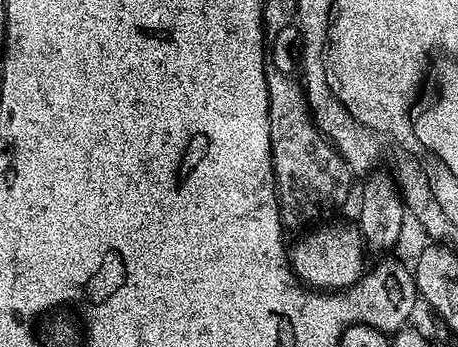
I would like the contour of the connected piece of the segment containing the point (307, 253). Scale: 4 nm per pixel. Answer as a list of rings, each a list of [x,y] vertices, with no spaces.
[[[342,223],[336,229],[316,229],[304,236],[295,246],[292,245],[289,258],[291,269],[301,284],[318,291],[344,291],[355,284],[362,276],[366,248],[361,230],[355,224]]]

